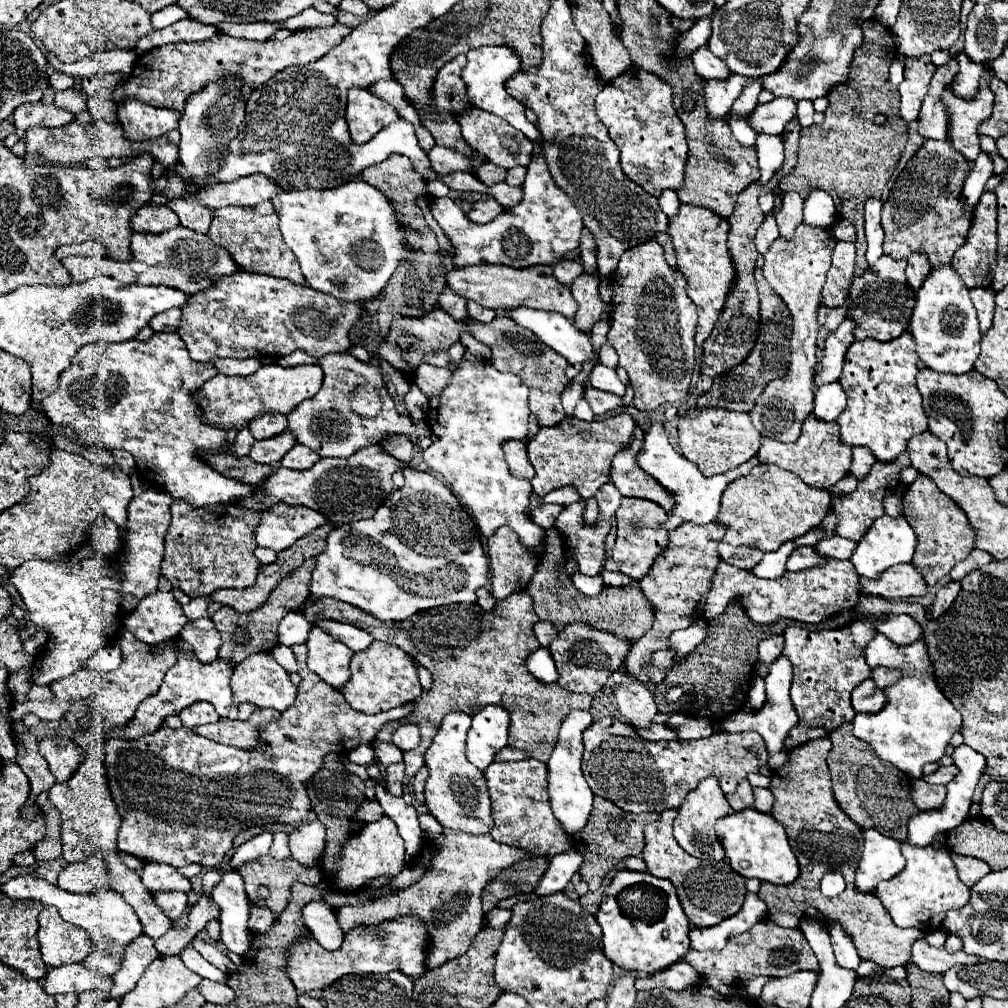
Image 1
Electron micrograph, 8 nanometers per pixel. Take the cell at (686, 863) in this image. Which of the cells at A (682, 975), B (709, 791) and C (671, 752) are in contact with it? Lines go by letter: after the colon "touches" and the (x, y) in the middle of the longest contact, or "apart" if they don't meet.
A: apart
B: touches (684, 849)
C: touches (668, 808)

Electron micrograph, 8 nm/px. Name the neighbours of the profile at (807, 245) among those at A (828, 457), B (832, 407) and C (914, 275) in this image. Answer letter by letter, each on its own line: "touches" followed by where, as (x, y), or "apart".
A: touches (786, 442)
B: touches (813, 400)
C: apart

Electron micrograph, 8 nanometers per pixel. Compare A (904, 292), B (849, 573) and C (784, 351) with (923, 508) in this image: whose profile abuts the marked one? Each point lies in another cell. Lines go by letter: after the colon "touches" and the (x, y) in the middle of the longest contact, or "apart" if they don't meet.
A: apart
B: apart
C: apart

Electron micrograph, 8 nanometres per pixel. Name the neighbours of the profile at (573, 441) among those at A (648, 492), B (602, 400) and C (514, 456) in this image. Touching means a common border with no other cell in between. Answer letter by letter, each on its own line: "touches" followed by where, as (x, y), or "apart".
A: touches (620, 450)
B: touches (606, 415)
C: touches (530, 462)

